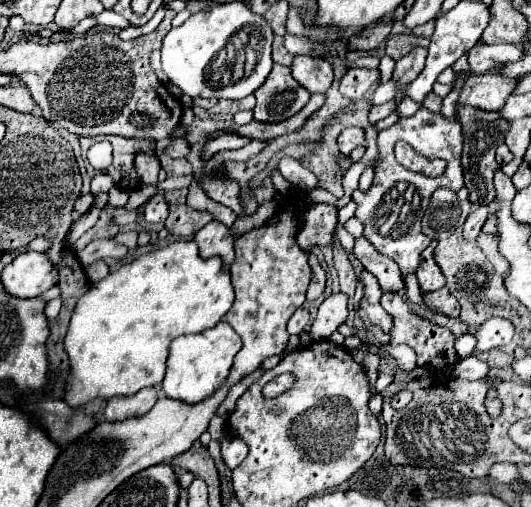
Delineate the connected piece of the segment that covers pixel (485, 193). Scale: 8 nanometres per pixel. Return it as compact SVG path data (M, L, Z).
M461 105L457 109L457 119L463 127L463 177L465 187L469 191L469 201L473 207L477 205L489 205L495 201L495 189L493 189L493 171L499 167L495 163L495 149L499 143L505 141L511 121L505 121L499 111L485 111L485 109L473 109L471 105Z

